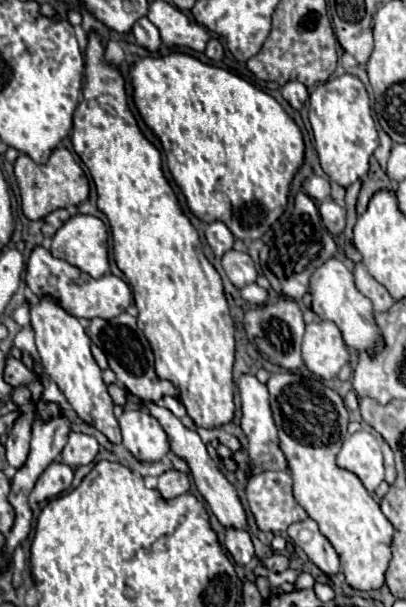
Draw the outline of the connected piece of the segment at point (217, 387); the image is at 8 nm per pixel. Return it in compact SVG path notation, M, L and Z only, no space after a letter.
M92 32L88 38L88 64L84 100L74 112L72 144L74 152L88 166L98 192L98 210L106 214L114 238L114 260L126 276L138 308L138 328L148 338L154 352L156 376L178 388L178 400L186 406L196 426L220 428L234 420L234 322L222 290L220 274L202 254L198 232L180 210L178 198L162 174L160 152L144 138L136 118L128 110L124 78L118 68L104 64L104 46Z

